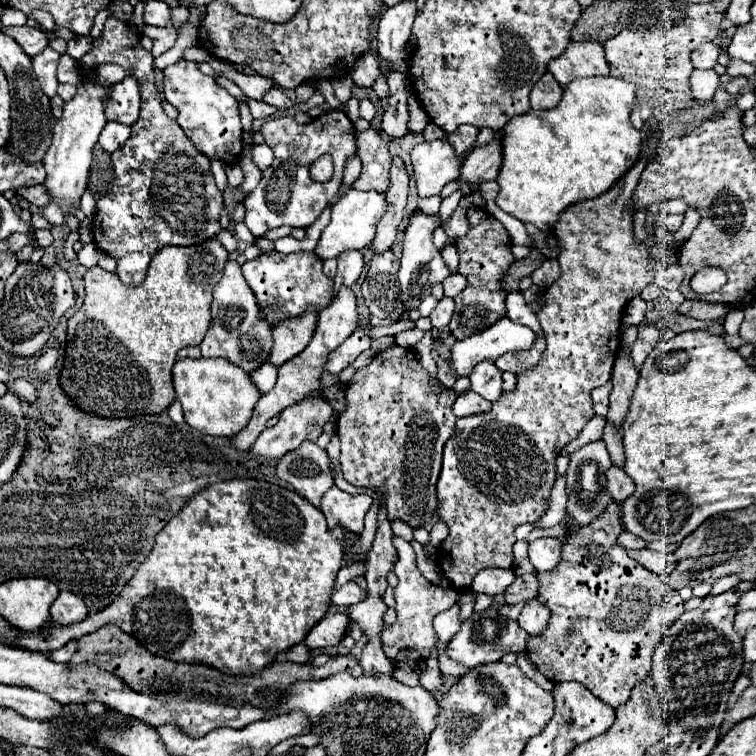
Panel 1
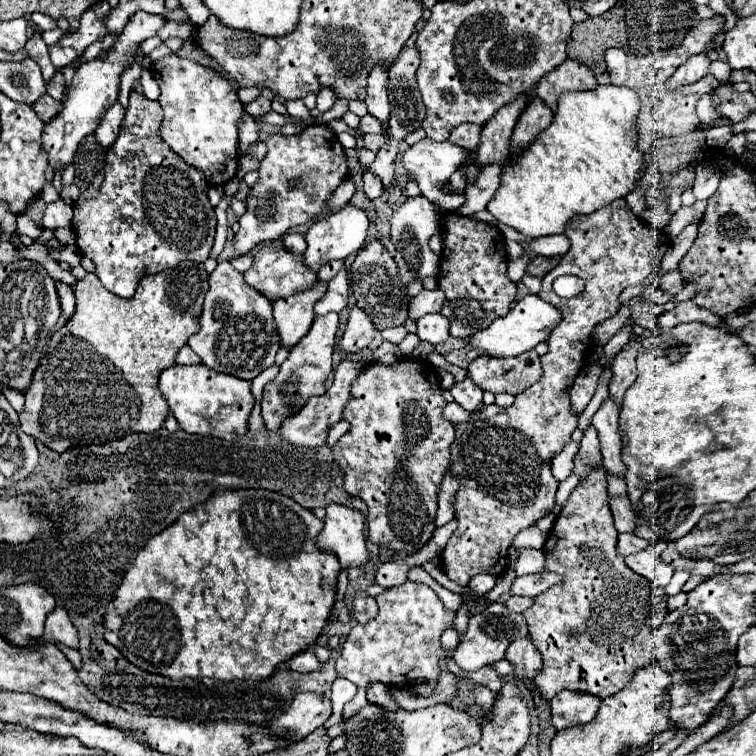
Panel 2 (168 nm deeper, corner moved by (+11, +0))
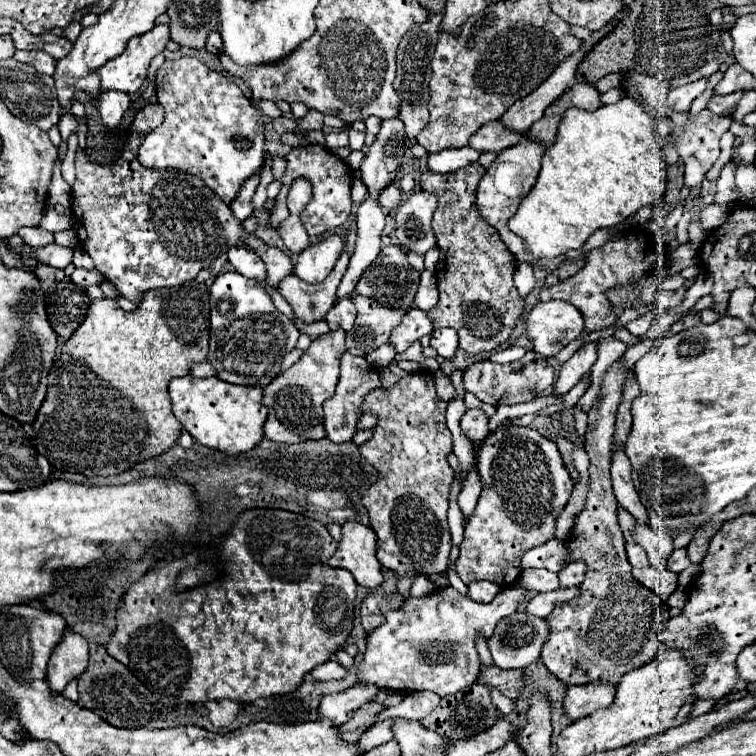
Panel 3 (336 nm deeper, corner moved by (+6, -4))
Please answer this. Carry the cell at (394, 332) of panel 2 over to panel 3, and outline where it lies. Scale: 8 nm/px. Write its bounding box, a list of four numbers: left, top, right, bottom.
[366,344,396,368]

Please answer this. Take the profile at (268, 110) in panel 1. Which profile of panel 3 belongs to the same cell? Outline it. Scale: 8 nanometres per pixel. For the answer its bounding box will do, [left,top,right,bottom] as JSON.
[296,110,324,130]

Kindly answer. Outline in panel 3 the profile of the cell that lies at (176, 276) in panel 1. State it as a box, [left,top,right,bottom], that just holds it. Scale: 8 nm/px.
[32,282,210,476]

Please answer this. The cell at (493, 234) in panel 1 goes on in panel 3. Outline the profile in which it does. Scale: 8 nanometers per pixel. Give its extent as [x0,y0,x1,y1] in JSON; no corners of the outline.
[420,162,524,354]

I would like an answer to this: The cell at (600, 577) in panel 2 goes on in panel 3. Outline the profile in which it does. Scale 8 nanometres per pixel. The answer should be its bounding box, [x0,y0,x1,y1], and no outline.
[540,358,668,686]

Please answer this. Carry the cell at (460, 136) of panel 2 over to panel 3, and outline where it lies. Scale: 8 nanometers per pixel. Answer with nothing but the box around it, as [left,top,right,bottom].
[470,120,522,152]

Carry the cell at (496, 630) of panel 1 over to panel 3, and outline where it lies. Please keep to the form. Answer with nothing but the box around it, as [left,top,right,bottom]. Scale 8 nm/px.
[488,610,548,670]

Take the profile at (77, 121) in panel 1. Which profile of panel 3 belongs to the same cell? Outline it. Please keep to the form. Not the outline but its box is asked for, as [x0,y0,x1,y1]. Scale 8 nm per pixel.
[98,24,170,94]

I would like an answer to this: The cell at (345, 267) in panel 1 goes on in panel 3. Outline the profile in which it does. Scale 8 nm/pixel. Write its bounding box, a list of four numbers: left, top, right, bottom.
[326,298,356,332]

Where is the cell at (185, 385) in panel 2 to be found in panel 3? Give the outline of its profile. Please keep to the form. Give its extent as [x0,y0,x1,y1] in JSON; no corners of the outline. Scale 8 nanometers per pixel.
[170,378,266,454]

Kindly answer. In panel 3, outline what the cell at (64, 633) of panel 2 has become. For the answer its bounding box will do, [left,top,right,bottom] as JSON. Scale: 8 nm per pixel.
[48,628,88,696]

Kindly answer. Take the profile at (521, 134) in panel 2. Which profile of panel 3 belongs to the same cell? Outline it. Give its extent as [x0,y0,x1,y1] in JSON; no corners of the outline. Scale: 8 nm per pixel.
[478,136,544,266]

